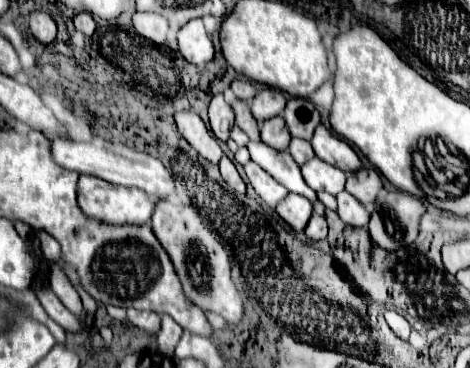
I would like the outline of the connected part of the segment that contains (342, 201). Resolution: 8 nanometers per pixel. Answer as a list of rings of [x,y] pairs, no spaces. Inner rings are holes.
[[[342,191],[338,197],[338,215],[346,225],[352,227],[366,227],[370,213],[364,209],[364,205],[352,197],[348,191]]]

